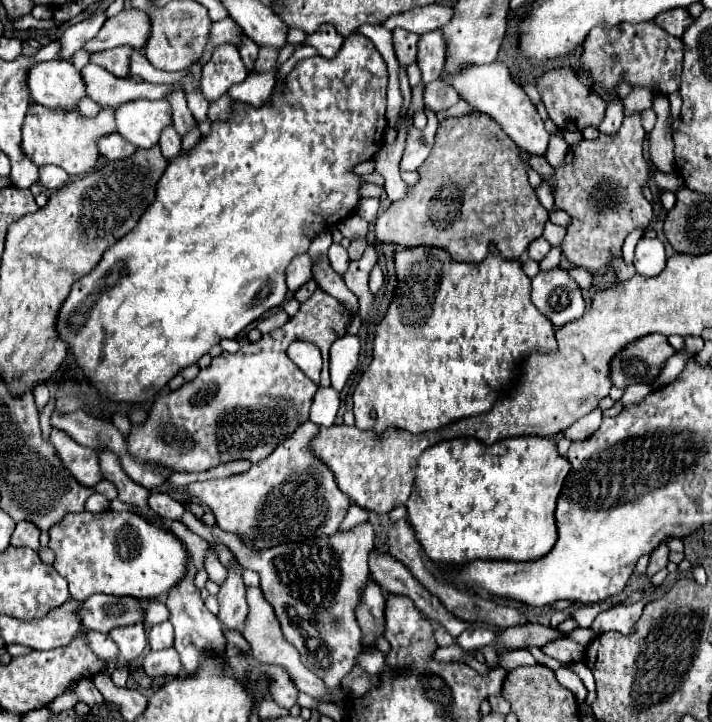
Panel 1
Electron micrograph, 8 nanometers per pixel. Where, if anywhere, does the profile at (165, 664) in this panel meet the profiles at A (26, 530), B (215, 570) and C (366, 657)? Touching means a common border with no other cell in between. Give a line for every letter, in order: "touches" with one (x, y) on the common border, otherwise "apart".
A: apart
B: apart
C: apart

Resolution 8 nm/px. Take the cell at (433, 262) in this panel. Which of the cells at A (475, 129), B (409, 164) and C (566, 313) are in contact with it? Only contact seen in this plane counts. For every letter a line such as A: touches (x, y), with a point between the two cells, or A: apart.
A: touches (463, 260)
B: apart
C: touches (538, 308)

